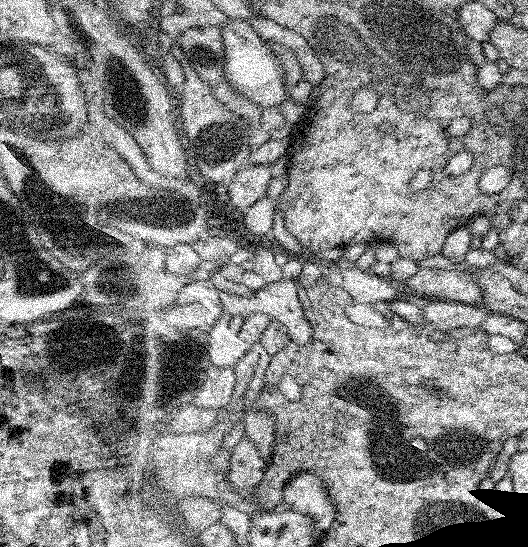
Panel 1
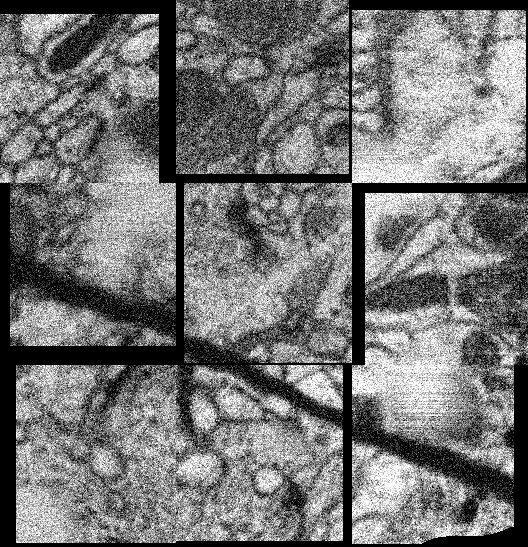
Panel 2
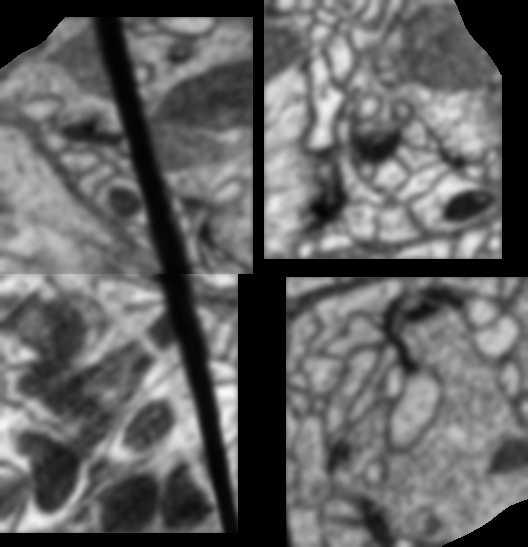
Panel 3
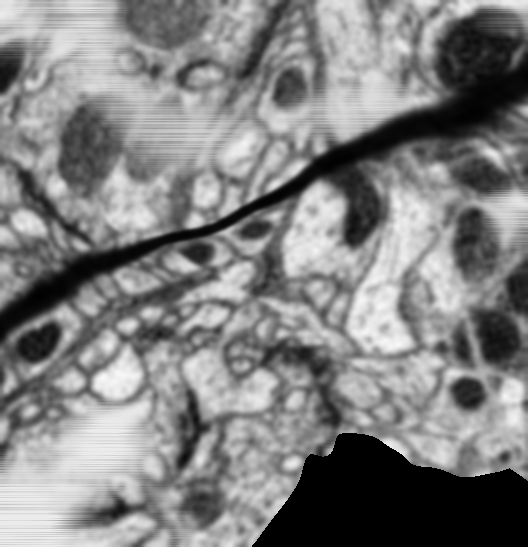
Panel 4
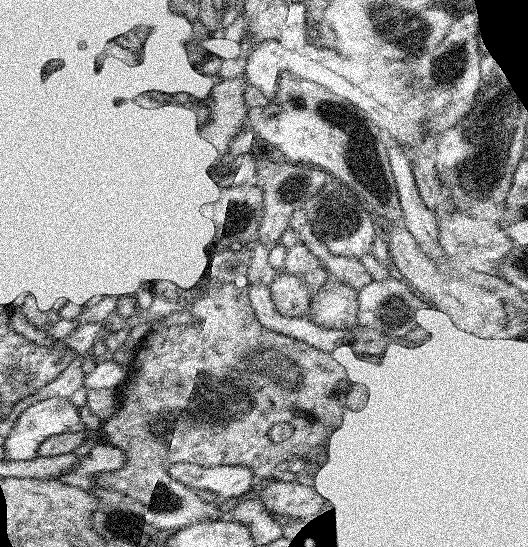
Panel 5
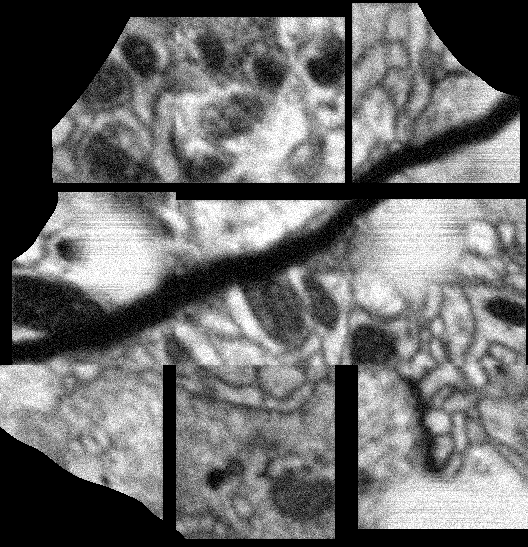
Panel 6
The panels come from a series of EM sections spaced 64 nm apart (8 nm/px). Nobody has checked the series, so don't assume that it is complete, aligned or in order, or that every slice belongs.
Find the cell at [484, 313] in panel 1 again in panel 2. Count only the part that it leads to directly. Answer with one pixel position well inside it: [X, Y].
[62, 397]

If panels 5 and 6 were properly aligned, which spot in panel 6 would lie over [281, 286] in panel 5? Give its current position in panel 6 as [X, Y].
[292, 375]

